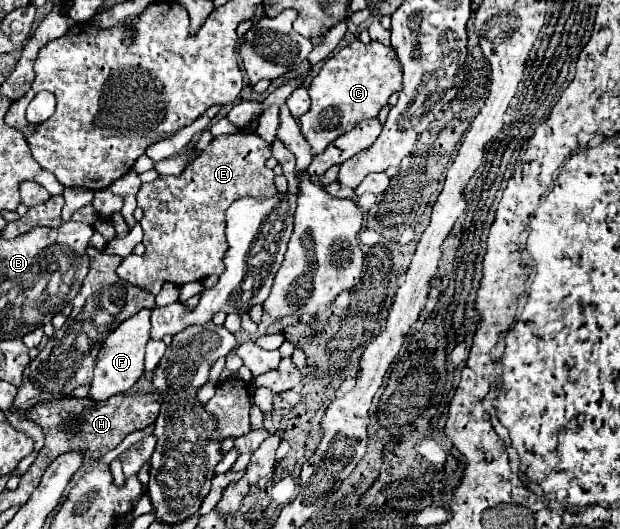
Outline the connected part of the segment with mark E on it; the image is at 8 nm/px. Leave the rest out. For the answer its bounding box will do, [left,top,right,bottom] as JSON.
[116,131,274,295]

